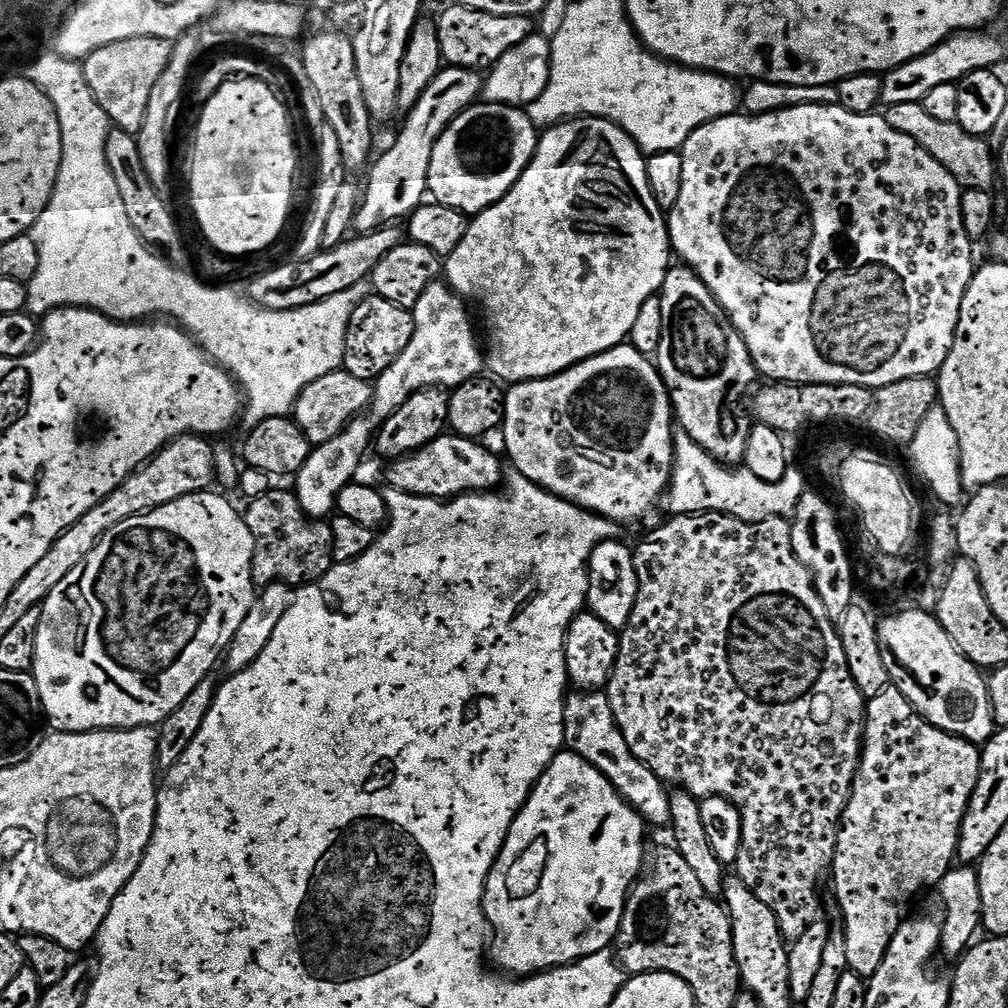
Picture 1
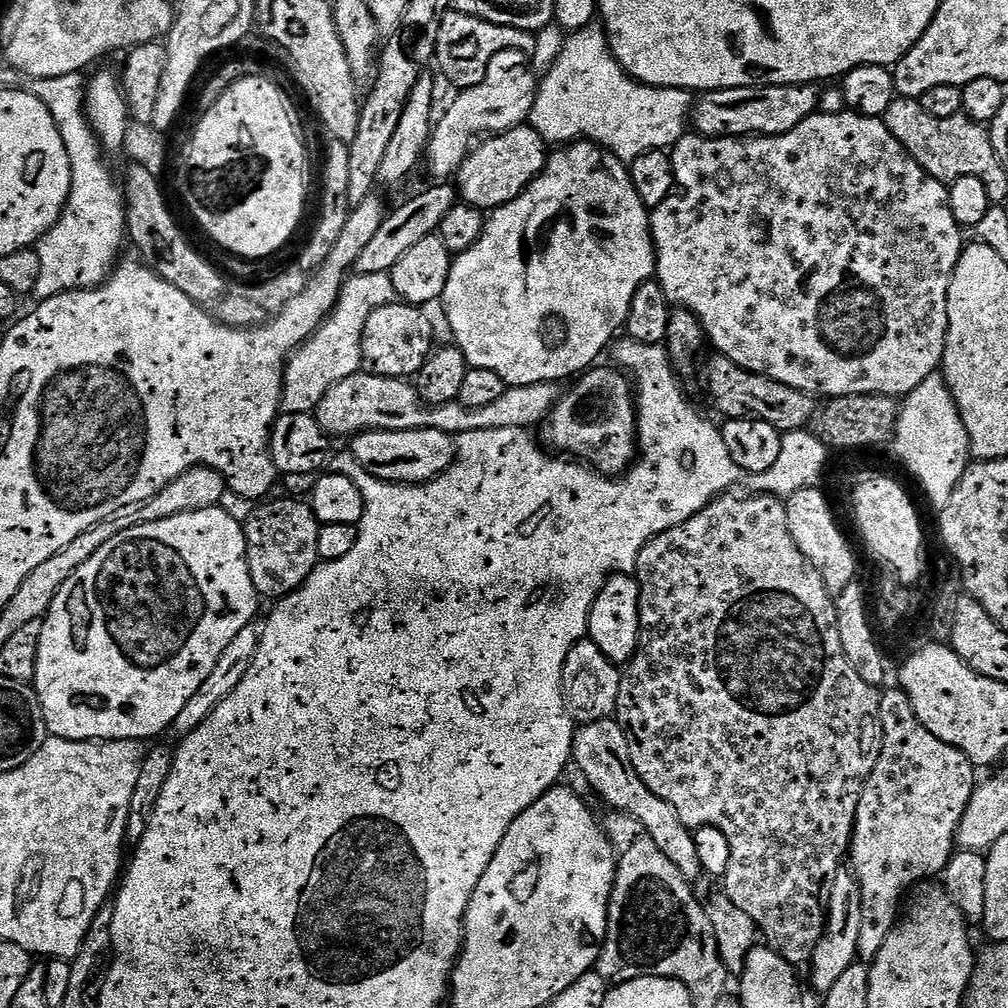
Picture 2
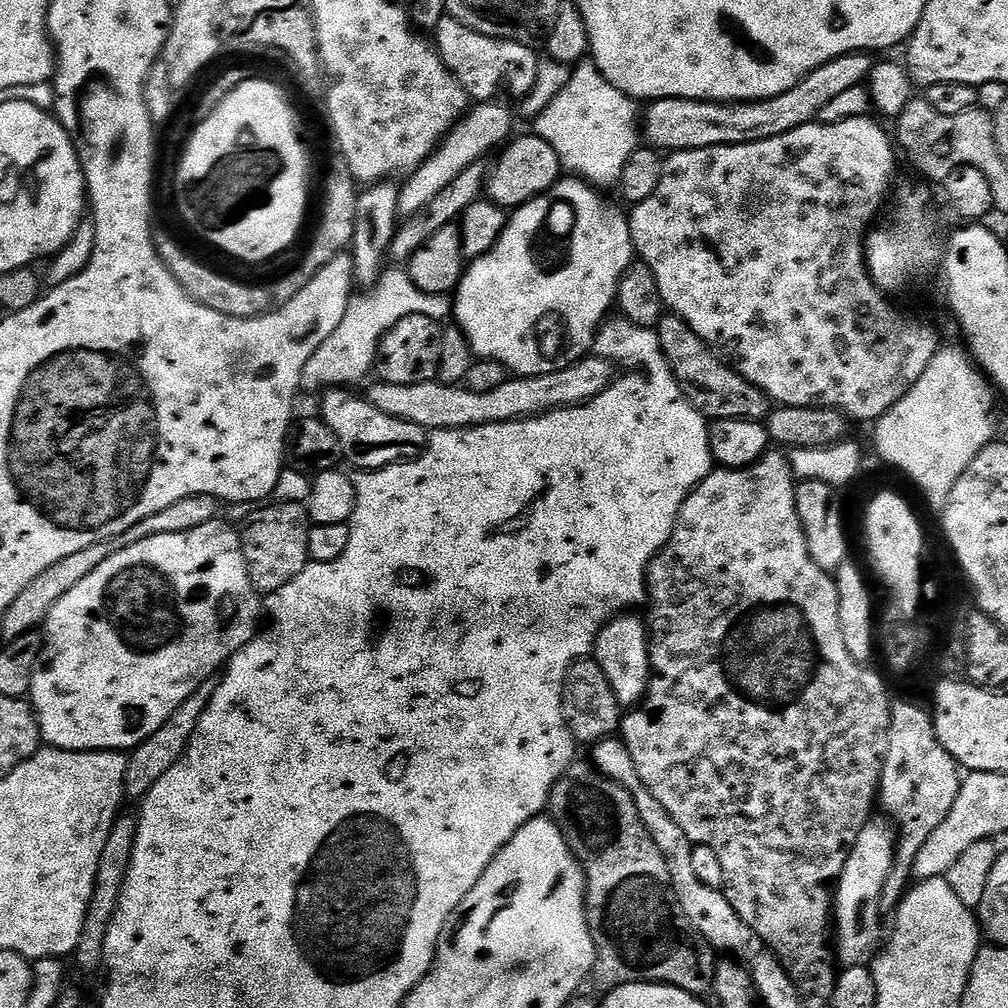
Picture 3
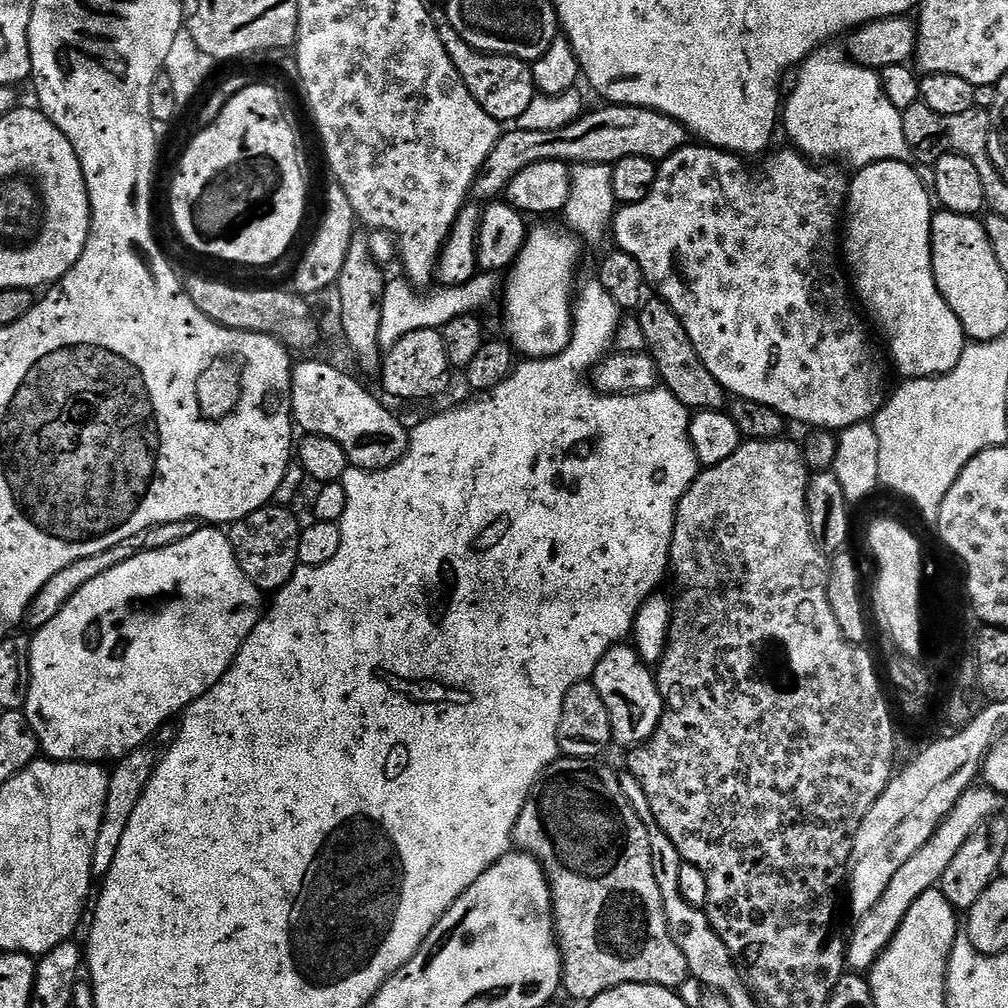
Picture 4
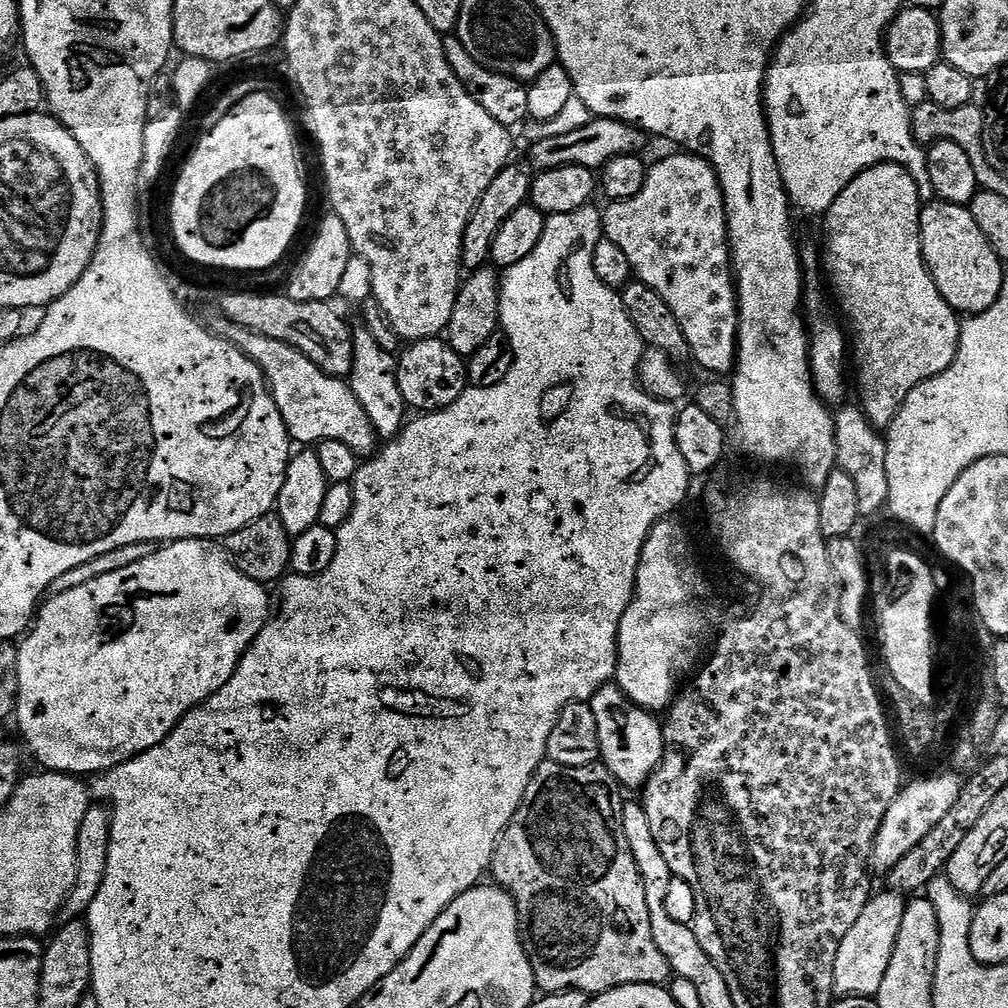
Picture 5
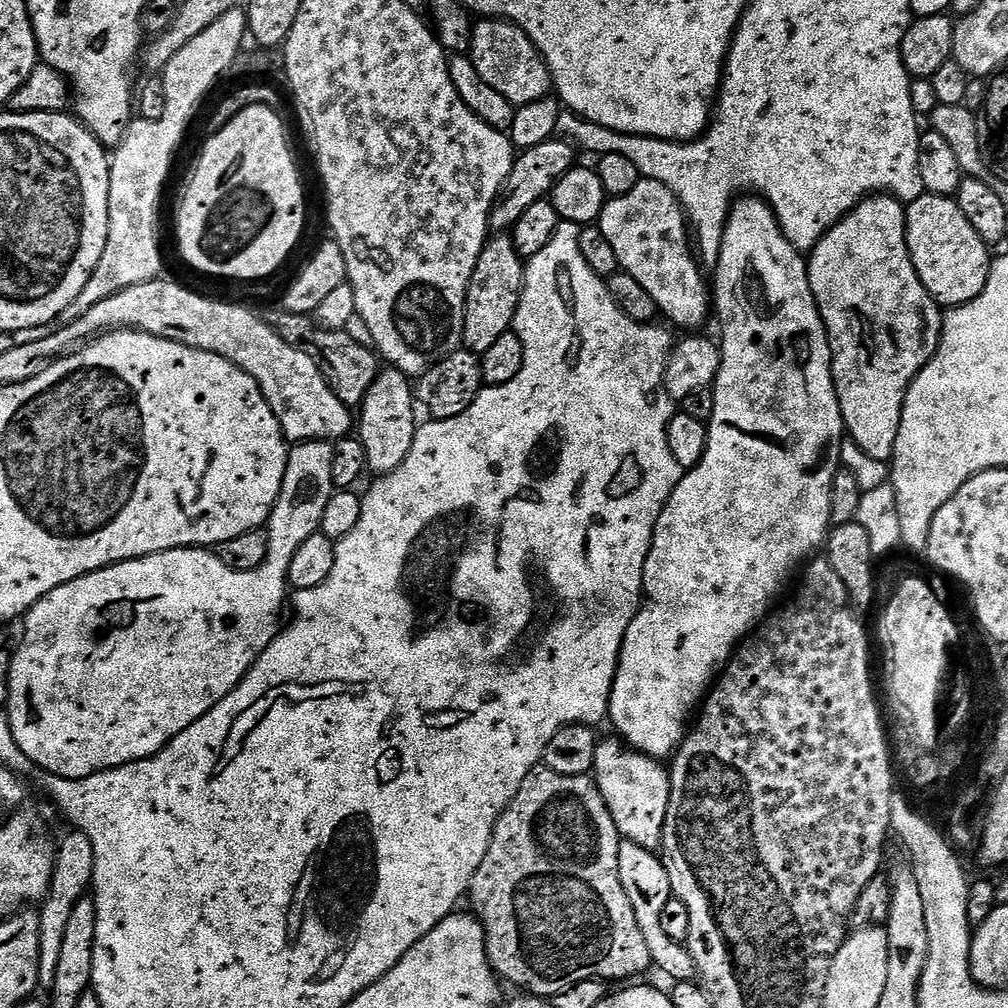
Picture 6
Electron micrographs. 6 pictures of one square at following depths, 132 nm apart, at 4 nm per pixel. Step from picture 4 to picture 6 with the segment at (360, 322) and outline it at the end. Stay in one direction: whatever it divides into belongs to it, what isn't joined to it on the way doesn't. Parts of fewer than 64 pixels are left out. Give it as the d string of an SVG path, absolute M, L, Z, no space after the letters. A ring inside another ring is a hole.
M391 366L381 367L363 404L358 408L358 438L366 450L369 473L393 472L402 466L402 462L406 462L406 454L410 454L410 446L414 446L416 437L416 412L418 401L414 395L413 381L402 370Z

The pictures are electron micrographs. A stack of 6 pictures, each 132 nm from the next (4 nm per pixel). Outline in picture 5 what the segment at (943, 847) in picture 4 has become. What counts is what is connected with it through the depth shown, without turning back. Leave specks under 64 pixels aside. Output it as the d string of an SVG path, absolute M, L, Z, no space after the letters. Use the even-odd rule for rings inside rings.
M877 891L869 899L866 910L862 910L862 918L854 922L850 934L846 934L846 938L842 938L842 946L838 946L838 958L834 962L834 986L837 997L876 998L881 995L882 978L886 978L886 966L890 966L890 958L894 954L906 903L905 897L899 891L883 891Z

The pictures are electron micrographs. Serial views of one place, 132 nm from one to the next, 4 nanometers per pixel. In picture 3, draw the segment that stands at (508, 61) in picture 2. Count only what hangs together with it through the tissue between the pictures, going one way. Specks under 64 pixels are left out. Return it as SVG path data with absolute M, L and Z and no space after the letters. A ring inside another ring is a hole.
M483 101L475 105L453 129L445 136L443 143L431 153L407 180L401 185L399 192L399 212L407 218L426 206L432 198L454 182L462 170L466 170L473 162L483 159L496 146L501 147L510 137L512 130L512 114L504 106L491 101Z

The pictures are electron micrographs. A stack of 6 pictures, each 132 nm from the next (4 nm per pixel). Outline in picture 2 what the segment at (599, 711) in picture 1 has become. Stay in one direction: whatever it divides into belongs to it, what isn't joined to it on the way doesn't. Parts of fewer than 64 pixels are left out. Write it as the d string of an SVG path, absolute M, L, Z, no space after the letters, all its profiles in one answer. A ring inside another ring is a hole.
M610 719L579 725L572 737L572 760L580 767L585 782L609 804L609 809L625 812L630 818L642 822L646 834L654 838L654 846L658 846L658 850L662 850L662 854L674 862L676 869L687 880L696 882L702 876L693 829L678 818L670 802L662 802L662 798L658 798L658 794L654 794L650 786L642 782L638 770L634 770L634 762L630 762L630 746L619 722Z

